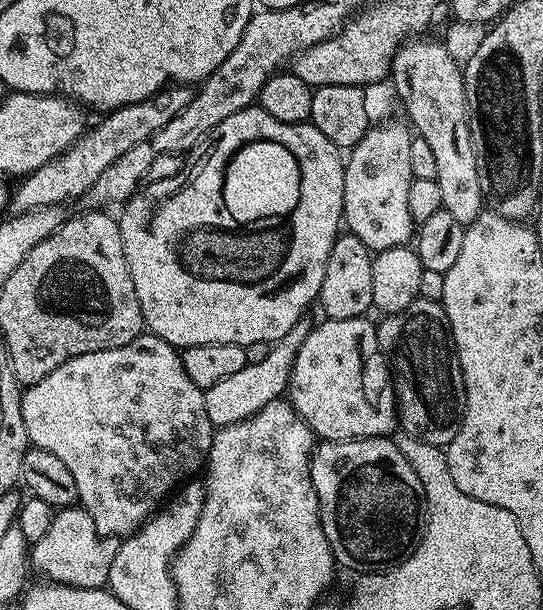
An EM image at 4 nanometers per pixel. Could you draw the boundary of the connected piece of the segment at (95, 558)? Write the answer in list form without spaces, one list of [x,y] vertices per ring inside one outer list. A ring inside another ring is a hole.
[[[81,506],[55,511],[48,534],[29,549],[33,571],[43,572],[47,581],[71,584],[77,588],[100,588],[107,583],[115,545],[96,530],[96,522]],[[111,544],[111,545],[110,545]]]

